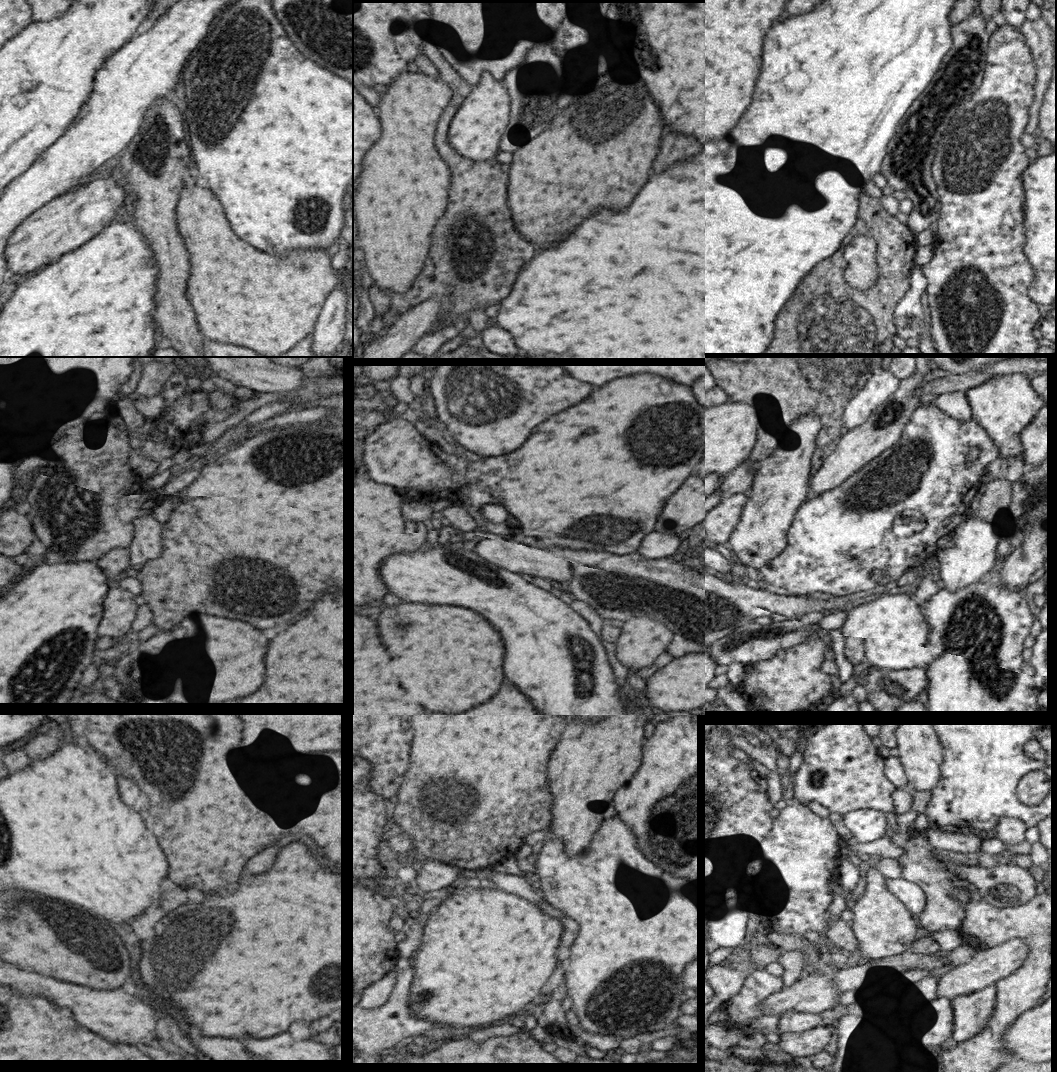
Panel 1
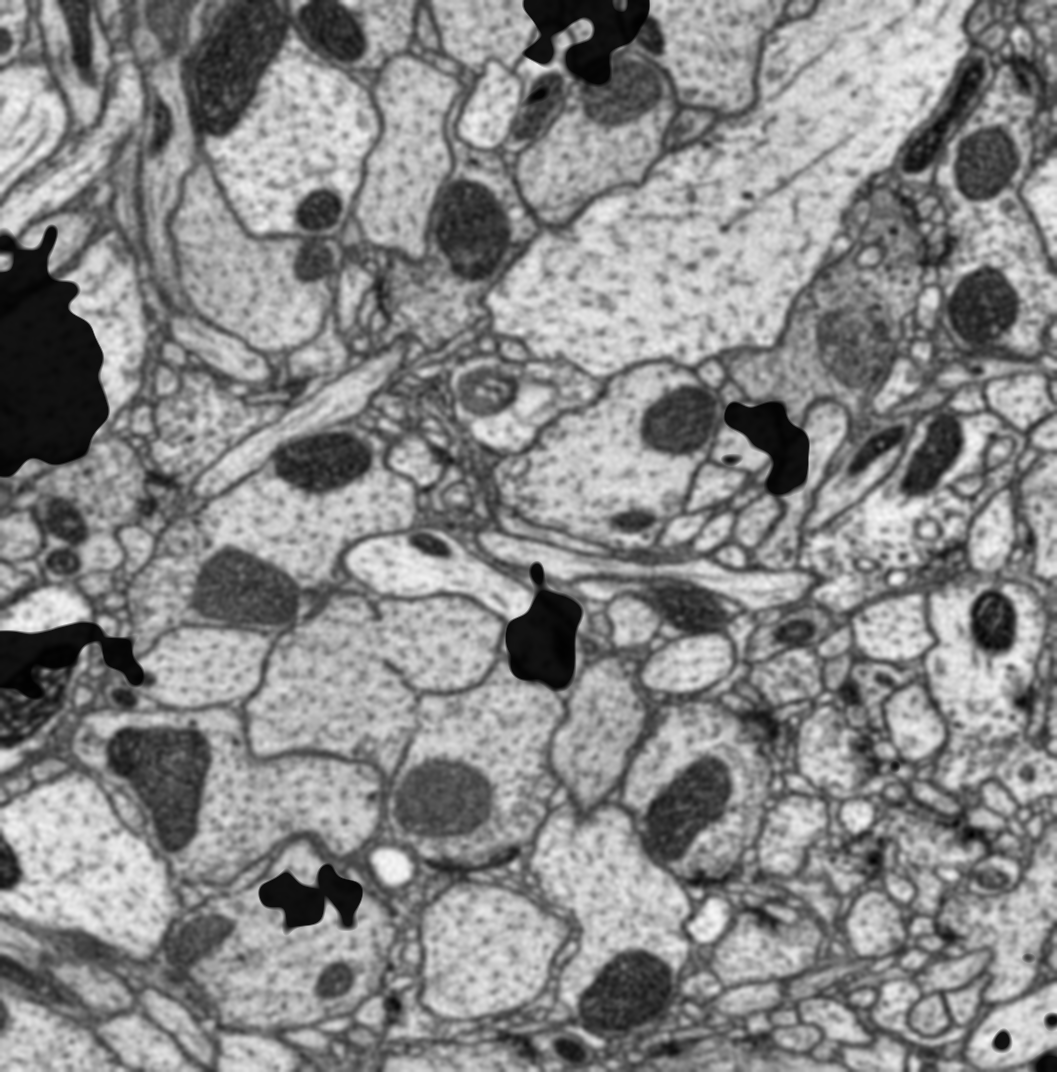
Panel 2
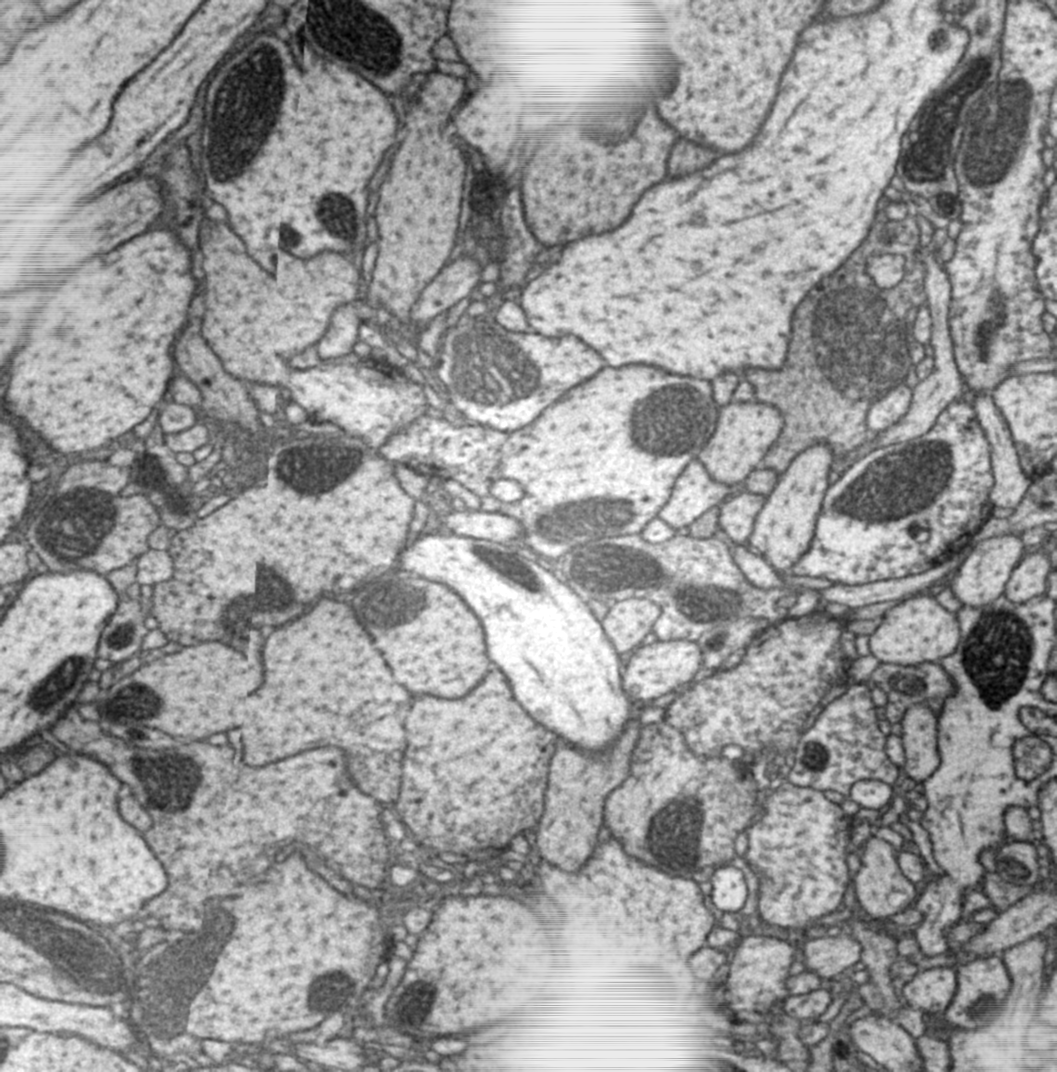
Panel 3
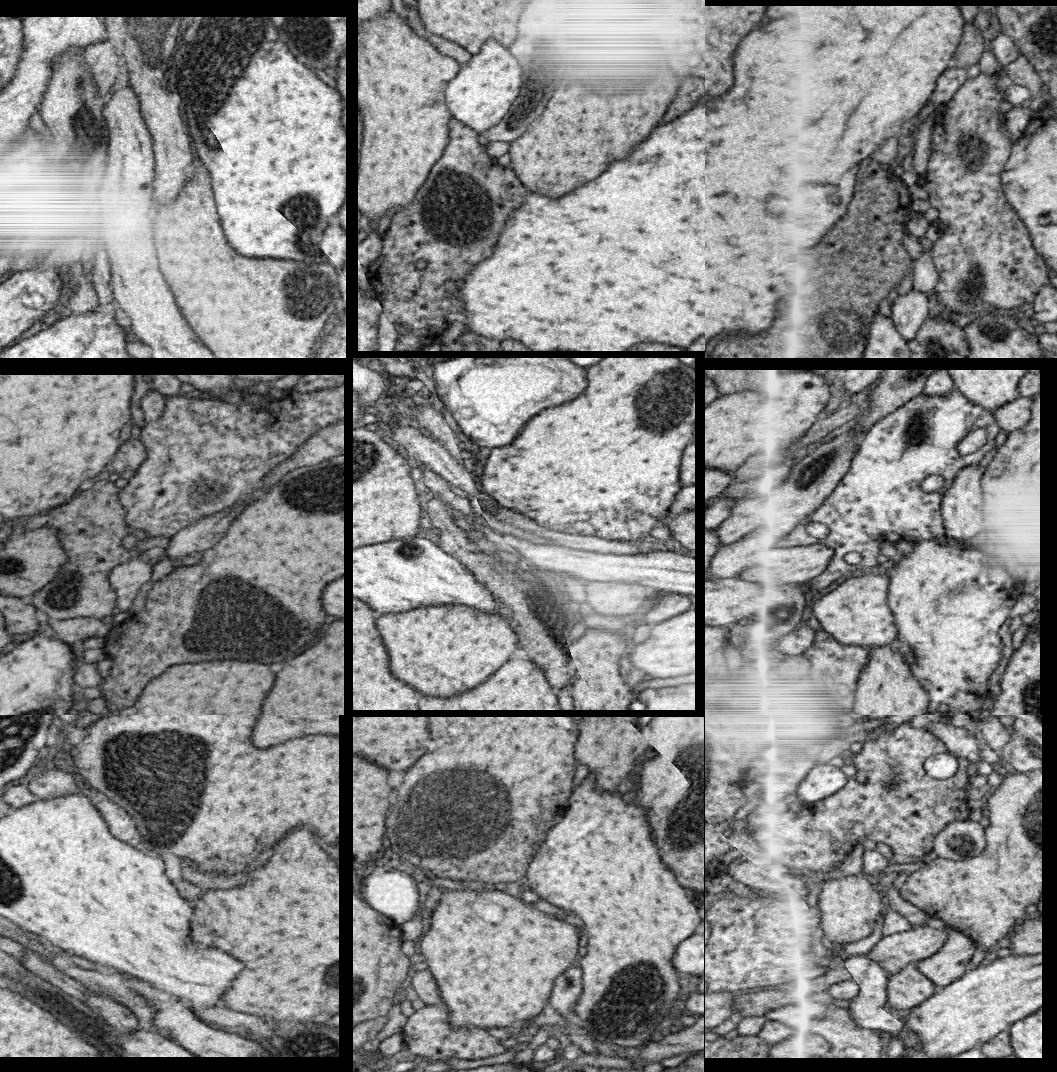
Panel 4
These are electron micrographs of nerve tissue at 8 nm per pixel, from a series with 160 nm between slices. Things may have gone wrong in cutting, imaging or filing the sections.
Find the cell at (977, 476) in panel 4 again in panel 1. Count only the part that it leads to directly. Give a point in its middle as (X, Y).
(971, 559)

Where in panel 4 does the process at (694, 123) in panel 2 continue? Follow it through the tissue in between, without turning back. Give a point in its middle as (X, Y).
(690, 89)

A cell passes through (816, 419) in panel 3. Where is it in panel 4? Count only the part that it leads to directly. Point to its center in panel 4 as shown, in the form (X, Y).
(818, 315)

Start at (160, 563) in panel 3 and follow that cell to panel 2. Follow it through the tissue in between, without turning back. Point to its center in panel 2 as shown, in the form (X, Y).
(141, 546)

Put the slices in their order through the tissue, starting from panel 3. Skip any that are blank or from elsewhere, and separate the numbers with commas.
3, 1, 2, 4

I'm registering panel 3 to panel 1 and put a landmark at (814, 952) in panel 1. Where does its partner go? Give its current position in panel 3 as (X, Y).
(811, 924)

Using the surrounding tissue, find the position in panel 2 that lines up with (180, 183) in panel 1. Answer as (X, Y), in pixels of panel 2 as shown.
(192, 187)

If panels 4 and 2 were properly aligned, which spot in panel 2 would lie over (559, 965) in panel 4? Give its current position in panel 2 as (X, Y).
(552, 943)

